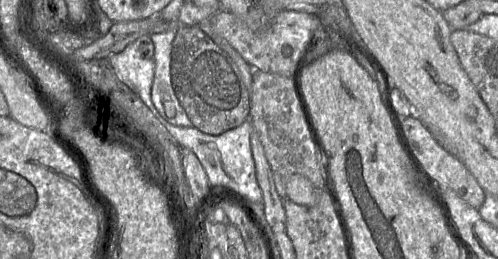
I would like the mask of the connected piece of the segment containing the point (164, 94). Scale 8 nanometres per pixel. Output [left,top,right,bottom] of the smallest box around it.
[149,27,192,127]

